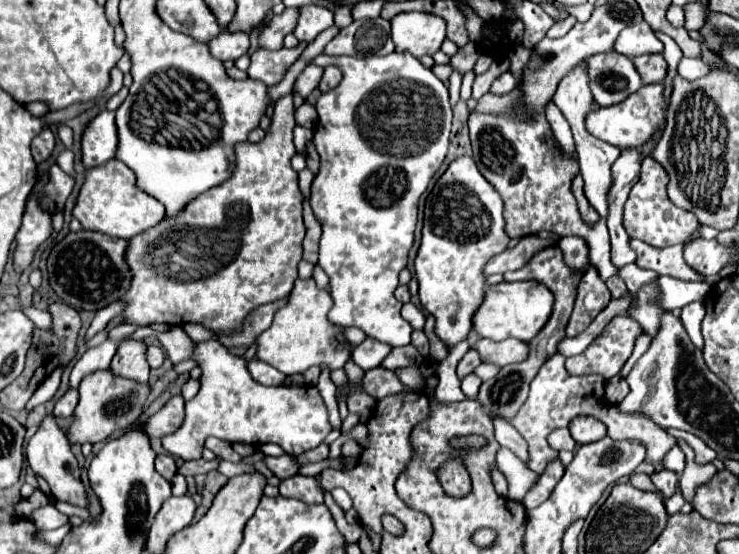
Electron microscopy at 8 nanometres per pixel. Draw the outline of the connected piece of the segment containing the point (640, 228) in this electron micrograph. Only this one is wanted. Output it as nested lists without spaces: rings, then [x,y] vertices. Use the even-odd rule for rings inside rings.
[[[647,157],[641,167],[641,177],[631,189],[631,195],[625,203],[623,227],[633,239],[641,239],[653,247],[667,247],[673,243],[685,243],[695,233],[699,223],[691,211],[671,203],[667,197],[667,173],[663,167],[659,167],[659,163],[655,163],[655,159]]]

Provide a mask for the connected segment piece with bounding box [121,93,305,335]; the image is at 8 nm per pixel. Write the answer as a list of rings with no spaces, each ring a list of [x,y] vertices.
[[[283,95],[275,101],[275,113],[271,119],[271,127],[269,133],[265,135],[263,141],[259,143],[239,143],[239,147],[235,149],[237,155],[237,169],[235,175],[231,175],[231,179],[227,179],[227,183],[221,183],[219,187],[213,187],[211,191],[205,191],[203,195],[199,195],[199,199],[195,199],[193,203],[187,205],[187,211],[183,211],[183,215],[179,219],[163,219],[163,223],[155,225],[151,231],[145,231],[143,235],[137,235],[135,239],[131,239],[131,247],[127,249],[127,263],[129,267],[135,271],[135,279],[131,283],[131,289],[127,291],[127,295],[123,297],[123,301],[129,303],[129,307],[121,313],[125,317],[127,323],[135,323],[135,325],[149,325],[149,323],[167,323],[167,325],[185,325],[185,323],[203,323],[205,327],[213,329],[219,335],[233,335],[239,333],[239,329],[243,327],[245,317],[255,309],[261,307],[265,303],[277,301],[281,297],[287,297],[293,289],[293,283],[297,279],[297,265],[301,261],[301,241],[305,237],[305,225],[303,225],[303,193],[299,191],[297,185],[297,173],[291,169],[291,157],[295,155],[295,145],[293,145],[293,127],[295,127],[295,117],[293,117],[293,95]]]

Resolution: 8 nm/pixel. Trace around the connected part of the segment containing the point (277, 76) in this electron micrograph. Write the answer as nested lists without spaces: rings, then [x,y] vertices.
[[[299,43],[297,49],[285,49],[285,47],[279,51],[257,49],[251,55],[251,67],[247,73],[251,79],[259,79],[269,87],[273,87],[285,77],[285,71],[299,59],[303,49],[305,49],[303,43]]]

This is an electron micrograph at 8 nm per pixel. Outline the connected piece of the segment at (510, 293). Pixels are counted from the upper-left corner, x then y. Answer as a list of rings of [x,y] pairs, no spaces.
[[[503,281],[499,285],[487,287],[485,301],[475,313],[473,327],[481,337],[487,337],[493,341],[503,341],[509,337],[531,341],[549,321],[553,311],[553,301],[555,301],[553,293],[539,281],[515,281],[515,283]]]

